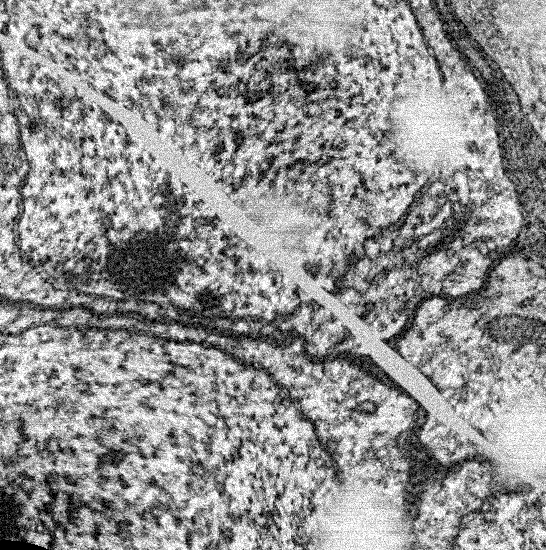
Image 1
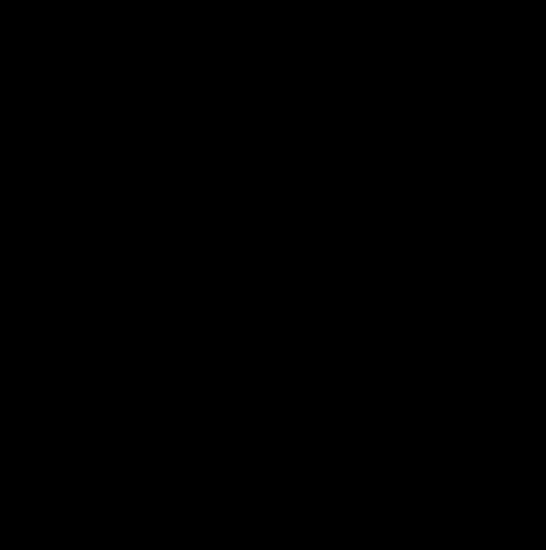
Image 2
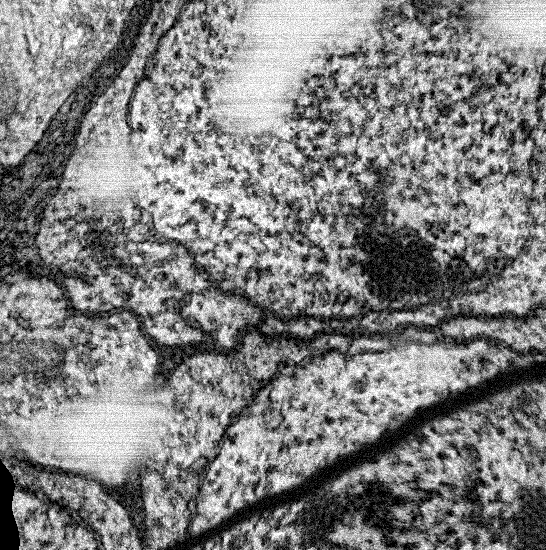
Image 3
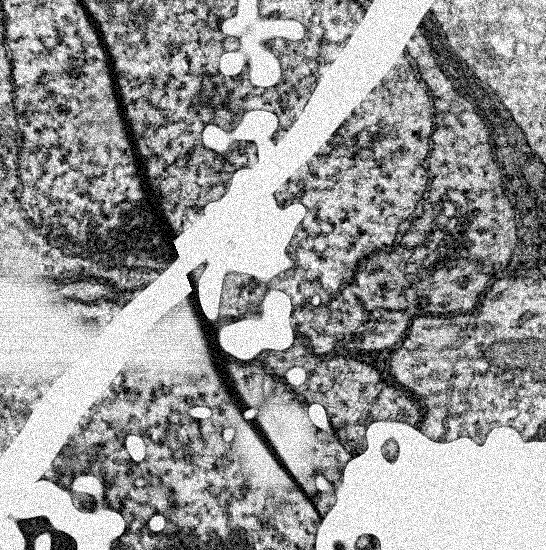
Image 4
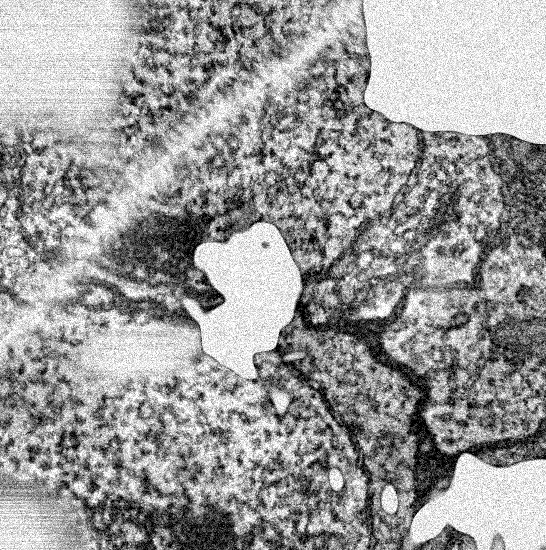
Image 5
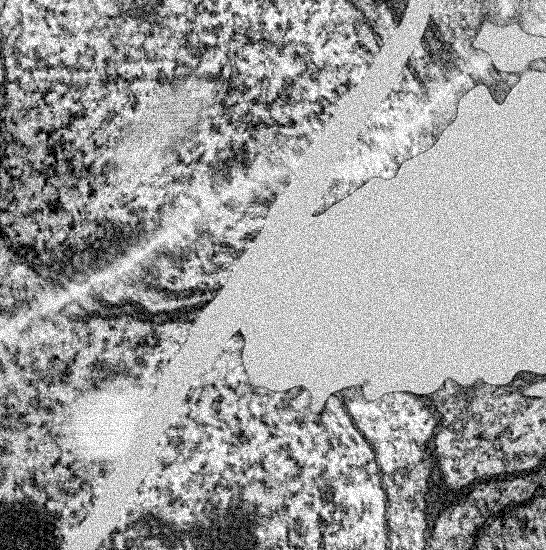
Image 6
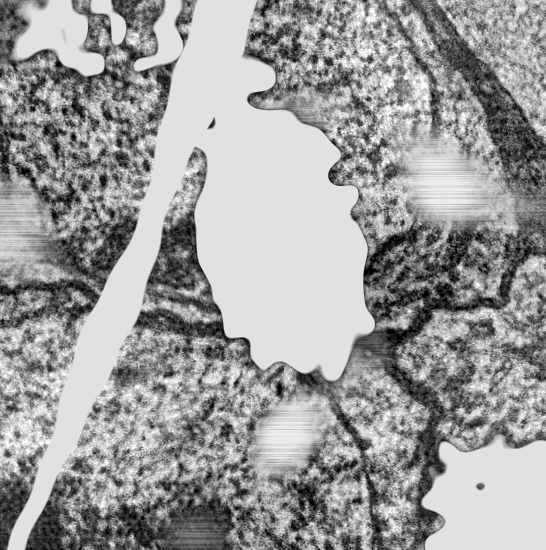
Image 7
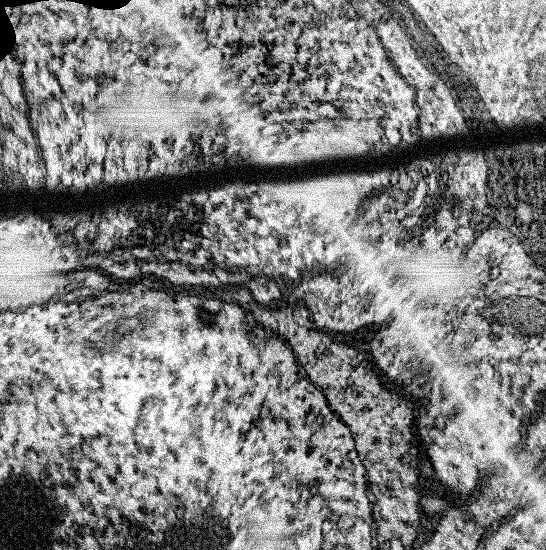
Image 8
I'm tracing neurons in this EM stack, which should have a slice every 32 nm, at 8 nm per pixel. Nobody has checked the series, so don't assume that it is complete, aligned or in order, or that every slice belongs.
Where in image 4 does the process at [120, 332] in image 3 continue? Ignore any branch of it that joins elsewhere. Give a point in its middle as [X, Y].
[526, 362]

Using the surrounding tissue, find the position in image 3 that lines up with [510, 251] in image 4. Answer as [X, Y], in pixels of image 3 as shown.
[41, 249]

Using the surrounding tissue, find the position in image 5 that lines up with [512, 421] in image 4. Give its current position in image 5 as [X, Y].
[524, 404]

